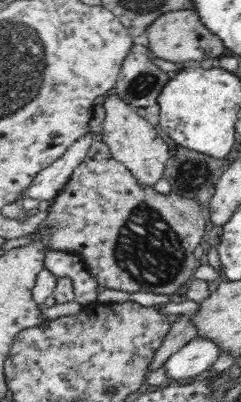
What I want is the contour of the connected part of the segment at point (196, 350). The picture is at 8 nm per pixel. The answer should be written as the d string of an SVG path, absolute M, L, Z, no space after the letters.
M196 337L165 361L166 375L172 381L196 378L202 371L211 369L219 355L220 348L216 342Z

